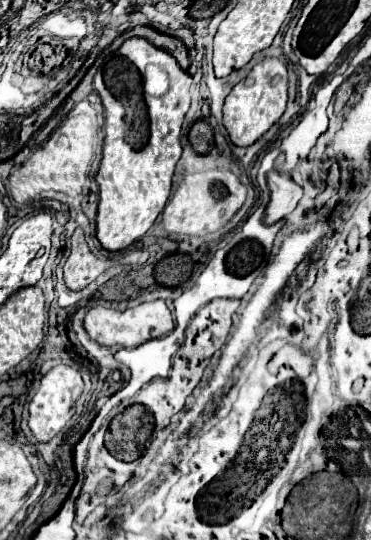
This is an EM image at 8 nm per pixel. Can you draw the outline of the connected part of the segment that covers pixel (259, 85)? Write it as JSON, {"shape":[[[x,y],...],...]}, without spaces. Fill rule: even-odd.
{"shape":[[[265,58],[251,68],[247,78],[233,86],[223,106],[223,126],[235,146],[251,146],[285,112],[287,104],[287,68],[277,58]]]}

